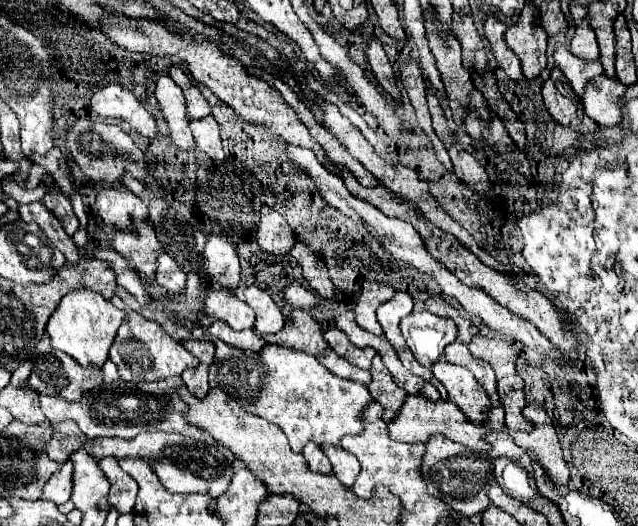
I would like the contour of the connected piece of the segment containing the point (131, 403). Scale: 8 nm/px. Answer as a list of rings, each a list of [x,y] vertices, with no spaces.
[[[168,377],[162,381],[154,381],[154,383],[116,381],[116,383],[100,385],[92,389],[78,403],[64,401],[60,397],[40,395],[40,405],[42,405],[42,413],[46,415],[50,423],[72,419],[76,421],[76,425],[88,439],[98,439],[98,437],[134,439],[142,431],[156,429],[156,431],[180,433],[200,445],[218,445],[218,441],[208,437],[202,429],[196,429],[196,425],[188,425],[188,421],[184,421],[184,409],[188,409],[188,405],[184,405],[180,395],[176,393],[178,387],[182,387],[182,377]]]

